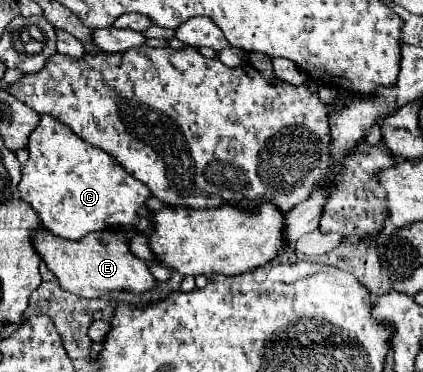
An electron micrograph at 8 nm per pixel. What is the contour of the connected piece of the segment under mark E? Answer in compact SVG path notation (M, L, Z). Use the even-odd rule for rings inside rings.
M38 229L34 235L34 247L48 269L58 277L62 289L84 299L98 299L118 291L142 295L158 285L148 269L148 263L130 253L128 239L122 233L102 231L88 233L82 241L66 241L48 229Z

